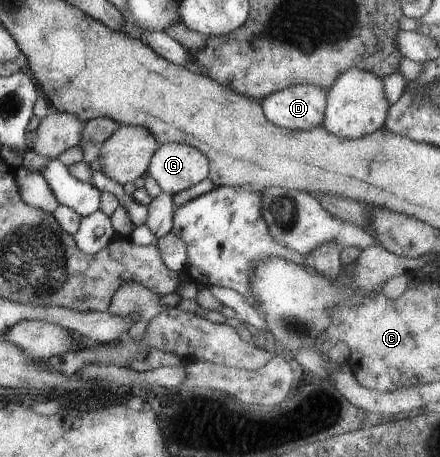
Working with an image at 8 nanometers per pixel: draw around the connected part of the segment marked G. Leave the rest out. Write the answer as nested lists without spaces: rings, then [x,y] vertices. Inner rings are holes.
[[[164,143],[152,153],[146,174],[154,179],[162,191],[173,195],[201,181],[208,171],[208,159],[199,150],[182,143]]]

